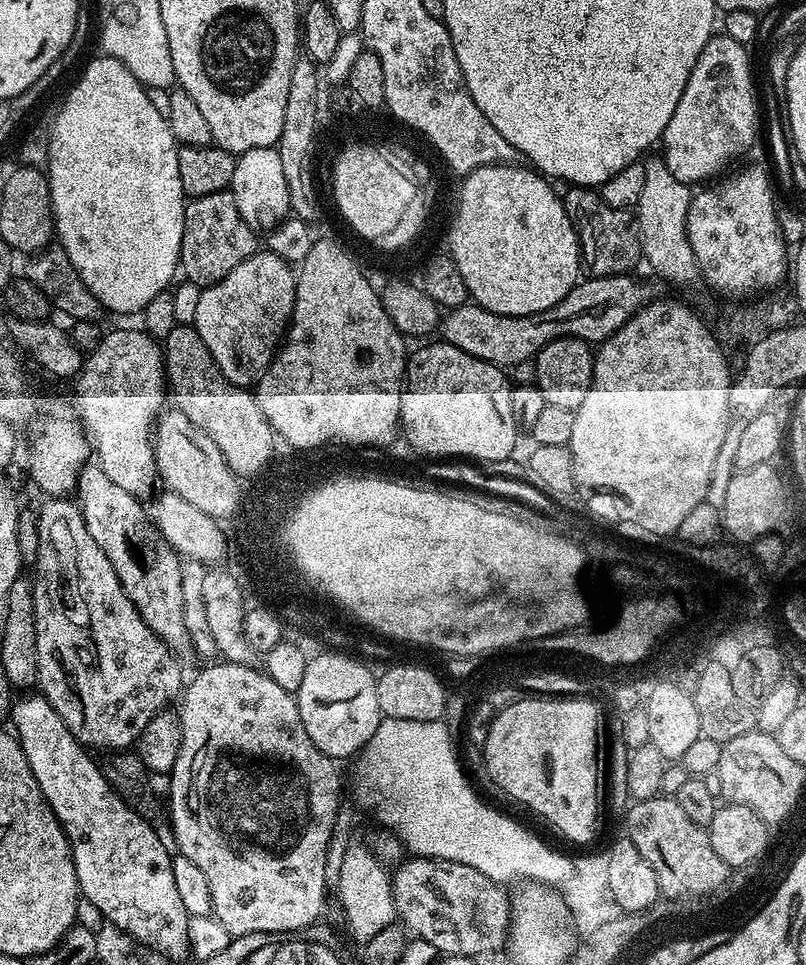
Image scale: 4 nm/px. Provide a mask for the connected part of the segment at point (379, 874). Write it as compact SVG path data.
M350 846L342 859L342 868L334 890L340 895L340 906L344 910L344 918L352 930L352 936L357 942L365 942L381 933L387 927L395 925L398 917L392 898L392 886L385 865L369 855L365 847Z

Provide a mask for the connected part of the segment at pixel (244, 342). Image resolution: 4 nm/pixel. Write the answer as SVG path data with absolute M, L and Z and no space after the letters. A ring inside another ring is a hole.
M256 251L242 266L234 266L222 282L203 289L198 298L194 326L220 365L221 374L234 385L250 382L253 374L263 374L268 369L296 307L297 273L293 265L276 251L267 251ZM228 344L241 357L228 356Z

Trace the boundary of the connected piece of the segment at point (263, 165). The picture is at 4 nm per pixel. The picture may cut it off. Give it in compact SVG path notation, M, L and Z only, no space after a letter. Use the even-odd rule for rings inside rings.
M255 147L241 153L234 168L234 175L228 187L234 204L246 225L254 232L275 231L289 217L292 203L289 198L289 183L283 173L282 158L275 147Z

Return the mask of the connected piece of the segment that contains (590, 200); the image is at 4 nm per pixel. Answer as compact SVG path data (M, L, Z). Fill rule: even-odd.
M572 186L567 189L568 193L563 193L562 199L564 202L564 209L566 214L570 218L570 222L576 227L576 237L580 243L580 258L583 267L586 269L587 275L589 277L593 276L623 276L625 274L631 273L632 267L636 264L636 259L639 261L641 259L641 238L640 231L637 228L637 221L634 219L633 213L626 208L615 208L614 206L608 204L606 201L600 197L599 191L593 190L591 188L585 188L583 186Z

